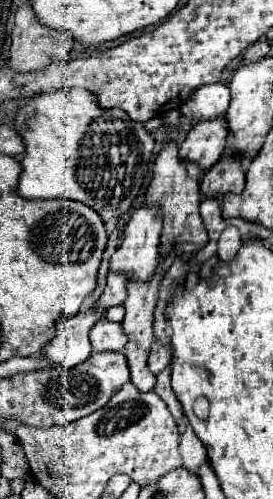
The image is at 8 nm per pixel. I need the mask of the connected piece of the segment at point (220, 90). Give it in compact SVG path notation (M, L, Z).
M220 82L204 84L194 90L194 94L180 106L184 118L192 122L212 120L216 116L224 116L230 104L230 90Z

